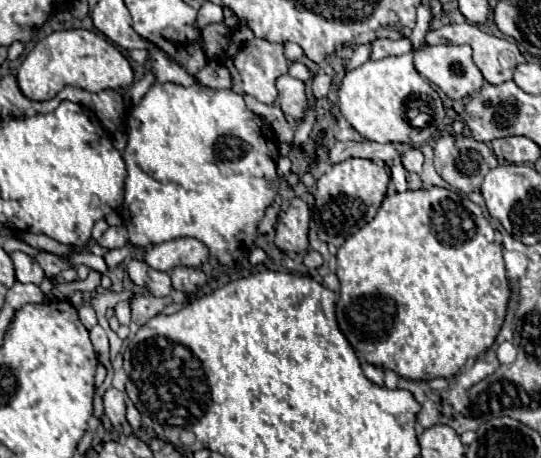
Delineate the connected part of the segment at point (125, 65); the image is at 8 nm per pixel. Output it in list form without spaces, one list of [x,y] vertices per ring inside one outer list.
[[[61,30],[35,44],[19,68],[17,82],[27,98],[51,100],[65,86],[83,88],[87,92],[127,88],[133,84],[133,70],[127,58],[101,34],[89,30]]]

